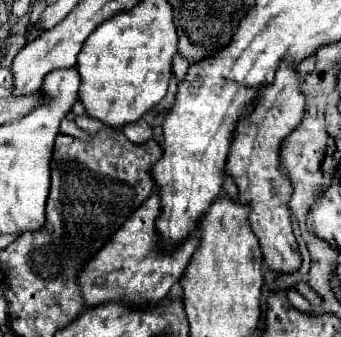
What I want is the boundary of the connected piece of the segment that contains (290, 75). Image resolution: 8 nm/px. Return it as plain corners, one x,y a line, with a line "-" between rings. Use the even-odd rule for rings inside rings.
285,62
279,66
275,82
261,90
253,112
237,124
237,134
227,158
227,174
239,188
239,200
251,206
249,220
259,238
265,266
275,274
293,274
301,268
301,254
289,220
289,198
293,188
279,166
279,146
283,138
303,120
305,98
299,90
301,82
295,68

